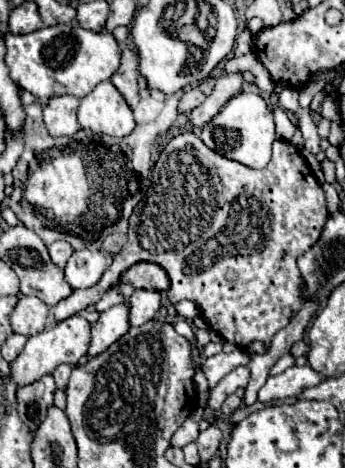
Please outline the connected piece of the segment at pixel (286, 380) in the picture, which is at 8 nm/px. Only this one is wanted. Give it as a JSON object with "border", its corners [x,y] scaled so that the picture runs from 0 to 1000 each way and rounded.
{"border":[[[899,780],[881,784],[841,784],[812,801],[777,806],[765,827],[748,835],[748,857],[771,861],[788,853],[835,853],[835,848],[864,848],[881,831],[916,827],[933,814],[933,801],[910,793]]]}

